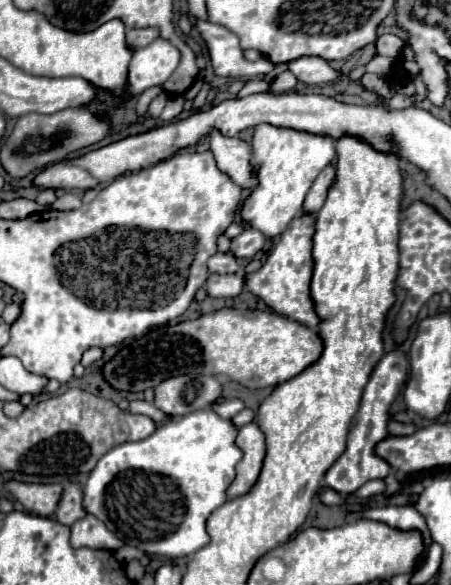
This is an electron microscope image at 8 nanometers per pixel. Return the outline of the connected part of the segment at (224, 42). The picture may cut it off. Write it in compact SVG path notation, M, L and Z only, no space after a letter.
M198 19L196 29L200 31L202 39L206 41L216 75L226 77L226 79L264 77L274 69L272 61L268 61L266 57L262 57L254 63L246 61L242 55L238 37L234 33L230 33L226 27Z

